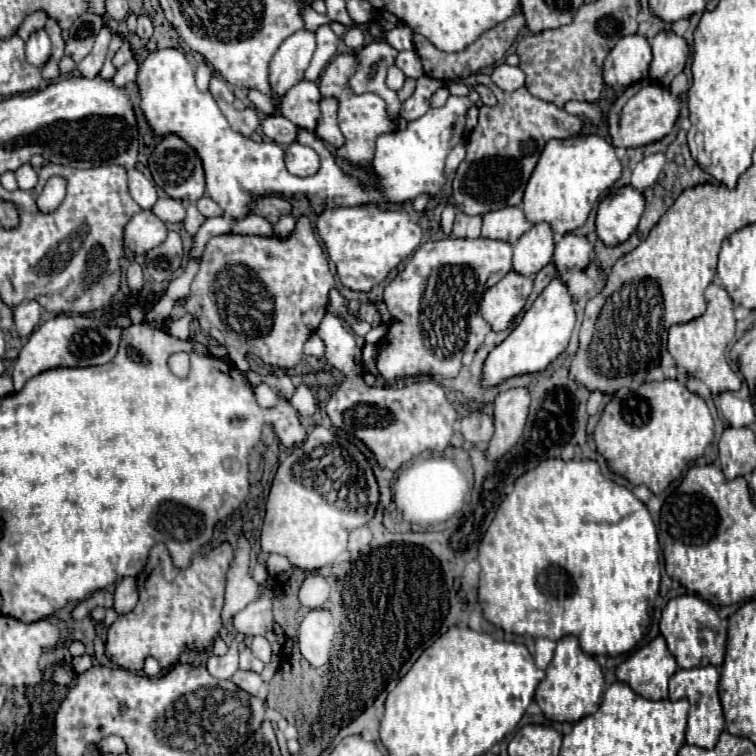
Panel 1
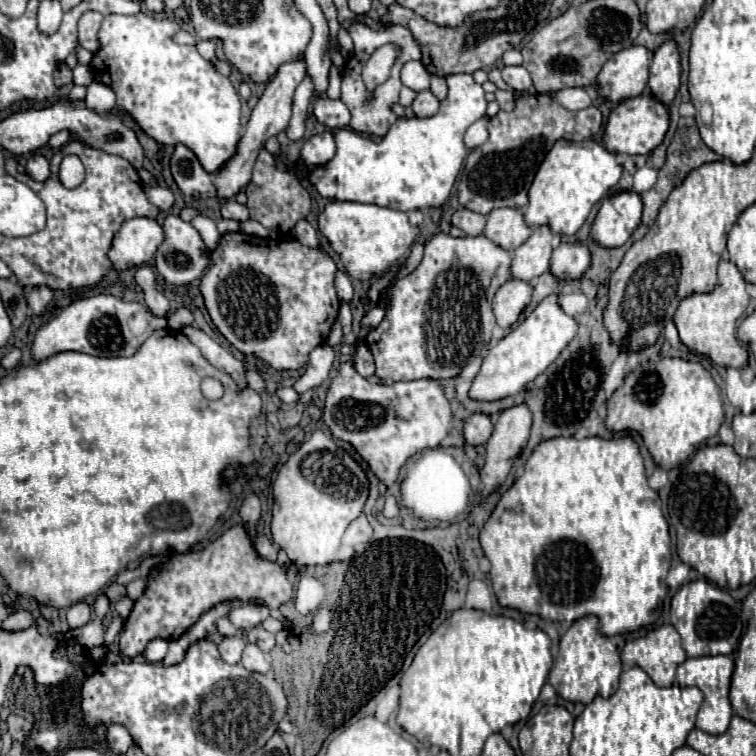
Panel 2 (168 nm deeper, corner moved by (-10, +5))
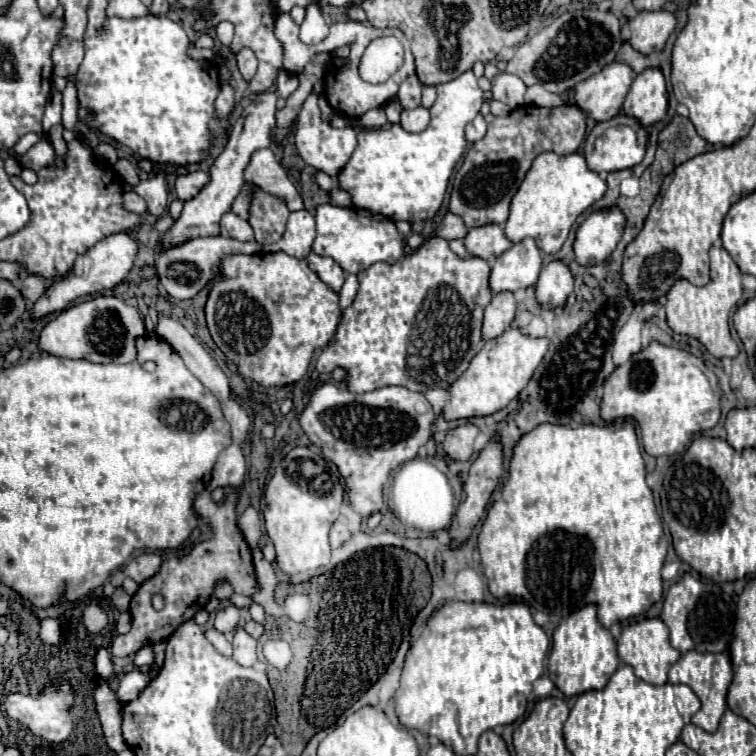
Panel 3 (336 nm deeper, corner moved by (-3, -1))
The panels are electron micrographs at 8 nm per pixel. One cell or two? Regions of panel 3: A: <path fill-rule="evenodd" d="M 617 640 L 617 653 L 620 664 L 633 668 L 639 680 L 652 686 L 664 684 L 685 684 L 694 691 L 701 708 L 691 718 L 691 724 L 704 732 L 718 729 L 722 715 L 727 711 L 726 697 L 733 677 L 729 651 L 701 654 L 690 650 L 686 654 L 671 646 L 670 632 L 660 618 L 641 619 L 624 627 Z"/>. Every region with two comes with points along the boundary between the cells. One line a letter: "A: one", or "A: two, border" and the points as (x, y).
A: two, border (680, 655), (668, 669), (666, 675), (667, 682)

